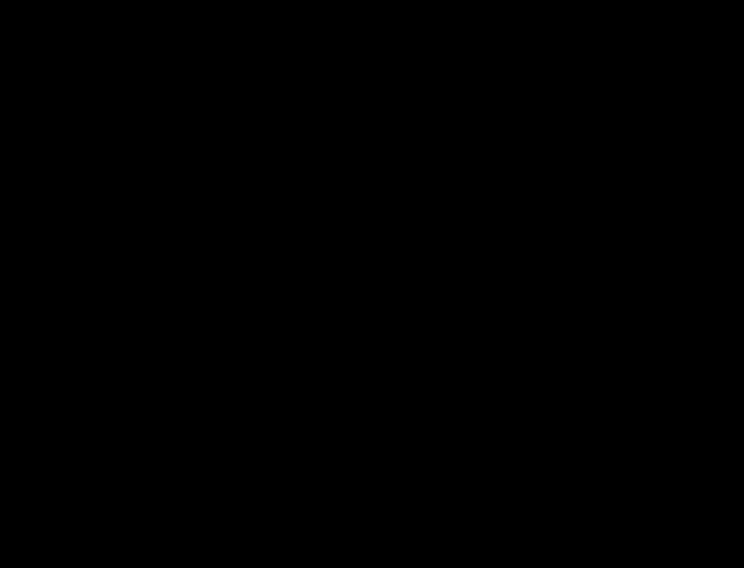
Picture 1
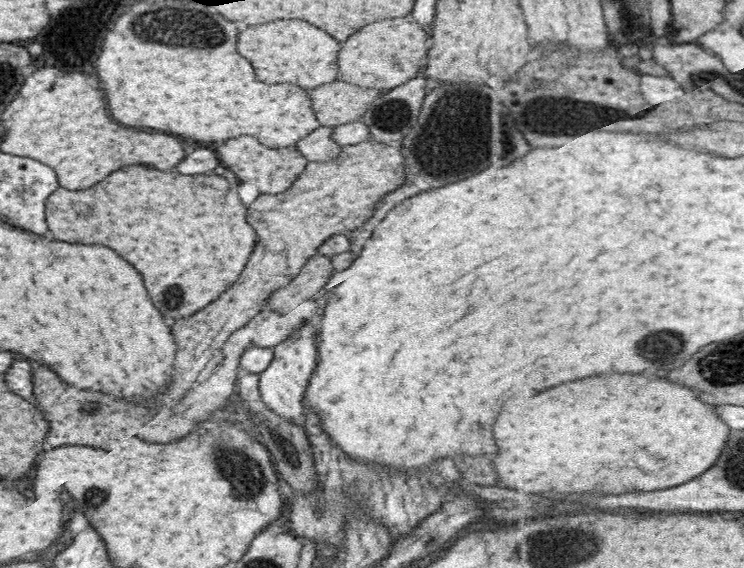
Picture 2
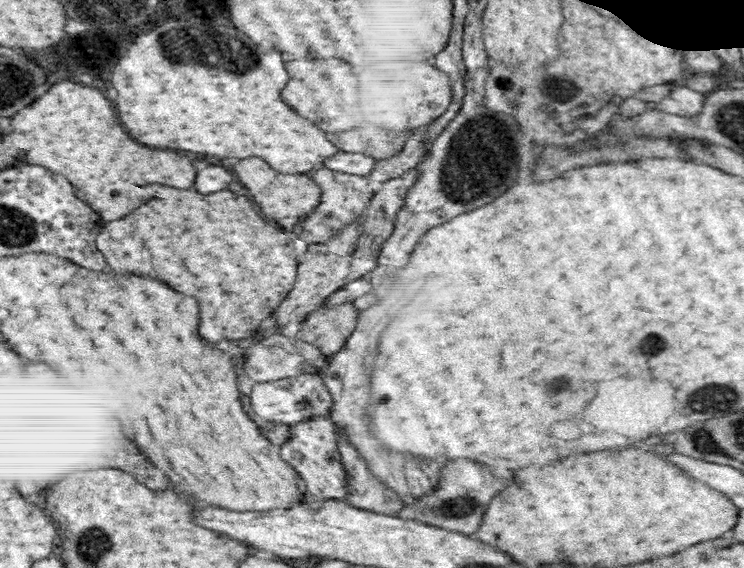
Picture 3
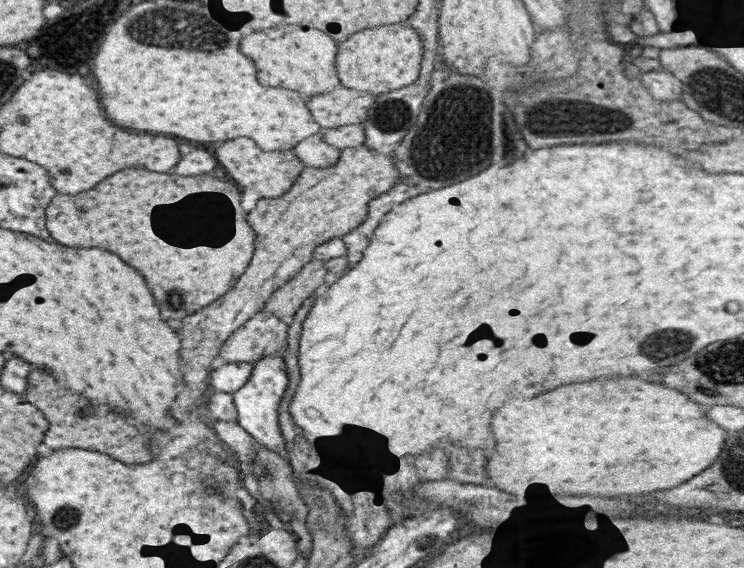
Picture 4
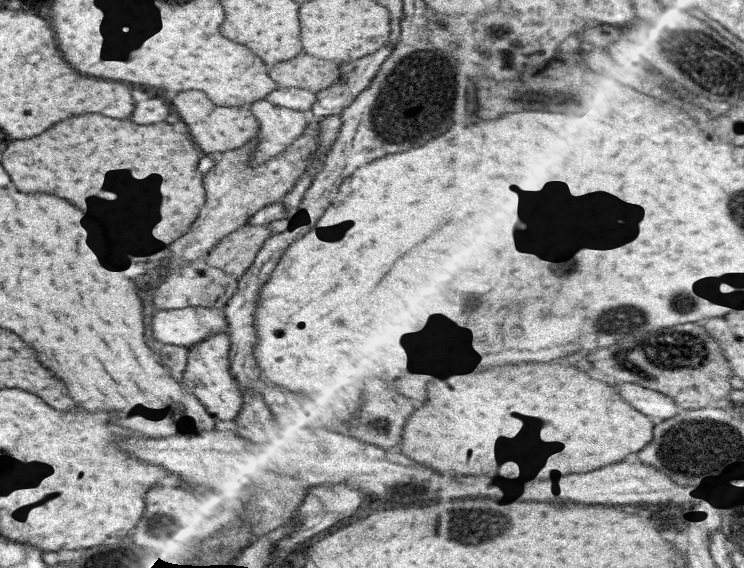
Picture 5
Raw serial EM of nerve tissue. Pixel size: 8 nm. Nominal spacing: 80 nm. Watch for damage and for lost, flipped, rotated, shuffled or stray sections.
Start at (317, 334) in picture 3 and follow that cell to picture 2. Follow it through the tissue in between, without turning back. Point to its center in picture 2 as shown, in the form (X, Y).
(314, 276)

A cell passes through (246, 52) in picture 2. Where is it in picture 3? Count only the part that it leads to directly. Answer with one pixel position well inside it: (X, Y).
(325, 91)

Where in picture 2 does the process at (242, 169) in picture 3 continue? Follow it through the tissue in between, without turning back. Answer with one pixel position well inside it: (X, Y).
(272, 170)

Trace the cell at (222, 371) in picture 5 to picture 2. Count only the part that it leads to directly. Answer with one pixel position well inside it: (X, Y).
(281, 385)

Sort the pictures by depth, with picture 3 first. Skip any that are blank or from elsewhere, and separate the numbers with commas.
3, 5, 4, 2

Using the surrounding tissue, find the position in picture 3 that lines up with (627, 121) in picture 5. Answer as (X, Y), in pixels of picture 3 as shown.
(679, 195)

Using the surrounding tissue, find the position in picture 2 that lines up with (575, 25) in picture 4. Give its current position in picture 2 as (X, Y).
(574, 25)

